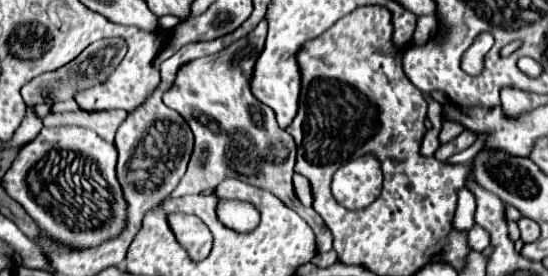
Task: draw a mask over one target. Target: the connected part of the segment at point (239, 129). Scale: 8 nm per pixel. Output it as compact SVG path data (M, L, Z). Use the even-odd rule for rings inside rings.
M262 19L256 29L250 31L244 39L234 41L214 55L182 65L176 73L174 85L164 93L164 105L178 111L194 133L194 153L188 171L174 193L170 193L170 197L202 193L206 189L214 189L226 177L236 177L250 185L262 187L282 199L312 227L318 252L328 252L333 243L330 229L326 229L318 213L306 209L294 195L292 175L296 163L296 143L284 129L278 127L274 111L270 111L250 93L248 79L252 77L254 63L262 53L266 25L268 21Z

